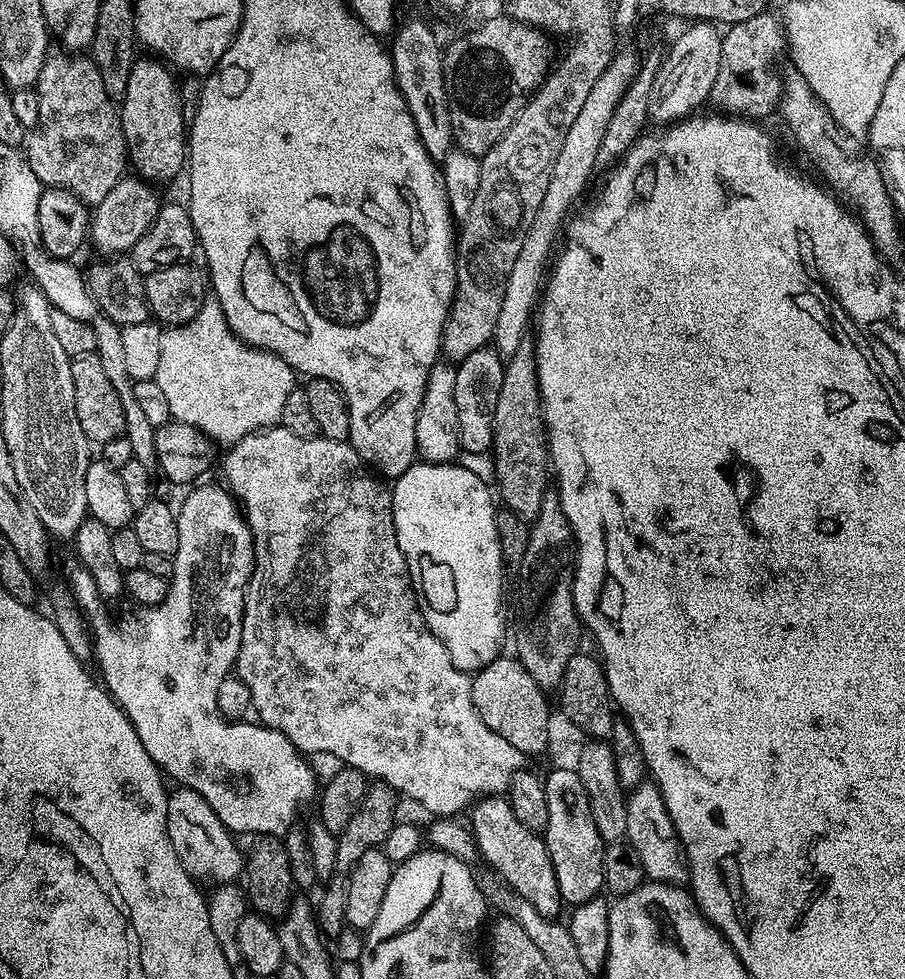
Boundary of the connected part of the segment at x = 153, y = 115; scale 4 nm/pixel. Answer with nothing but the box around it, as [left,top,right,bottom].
[119,58,186,186]

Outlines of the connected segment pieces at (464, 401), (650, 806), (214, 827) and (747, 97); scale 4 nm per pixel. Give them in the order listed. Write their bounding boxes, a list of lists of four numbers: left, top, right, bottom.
[[454,346,505,453],[626,782,689,885],[168,786,246,885],[710,15,786,122]]

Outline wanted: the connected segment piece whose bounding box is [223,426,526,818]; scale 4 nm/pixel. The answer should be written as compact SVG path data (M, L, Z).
M283 426L261 428L235 441L224 456L224 480L229 492L242 505L248 528L252 531L252 542L256 545L256 567L246 589L242 642L238 646L238 658L234 665L235 675L250 690L252 708L257 712L259 723L278 730L294 742L301 754L329 752L339 758L344 766L357 768L369 778L391 785L401 797L417 800L433 817L455 817L473 803L474 798L498 796L507 793L517 770L526 763L524 753L514 750L506 738L494 734L482 722L472 705L472 676L452 665L446 646L426 626L412 587L412 576L408 573L406 558L398 546L392 517L392 494L370 471L363 458L352 445L342 440L331 440L322 435L299 436L290 434Z

